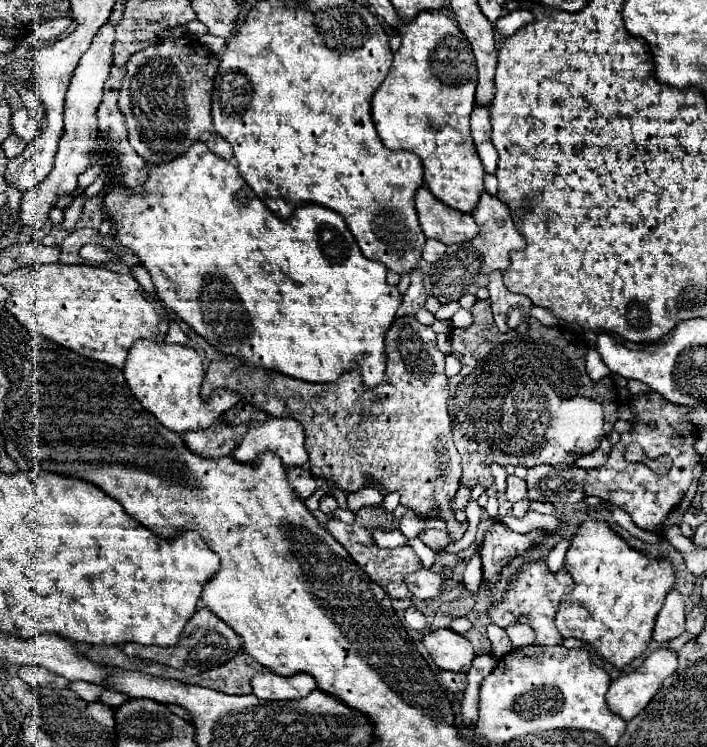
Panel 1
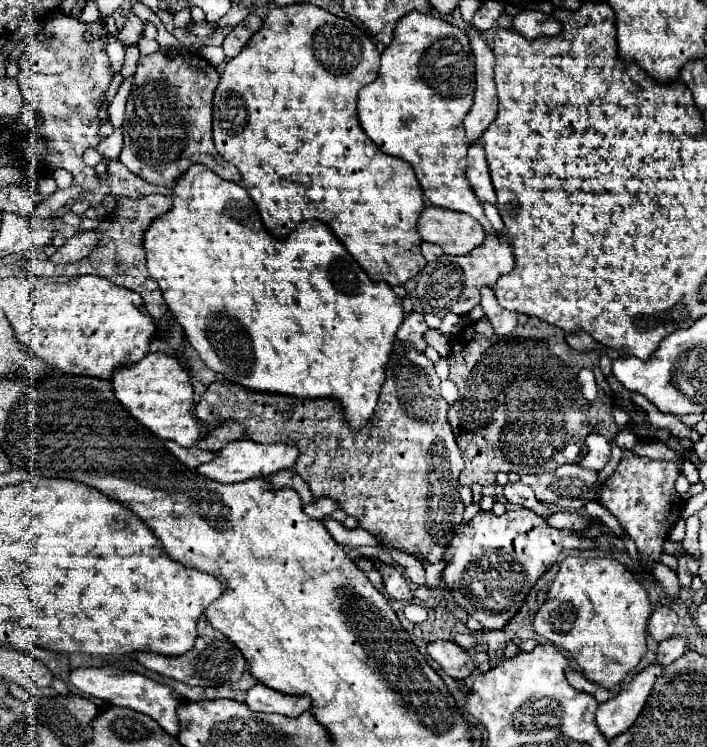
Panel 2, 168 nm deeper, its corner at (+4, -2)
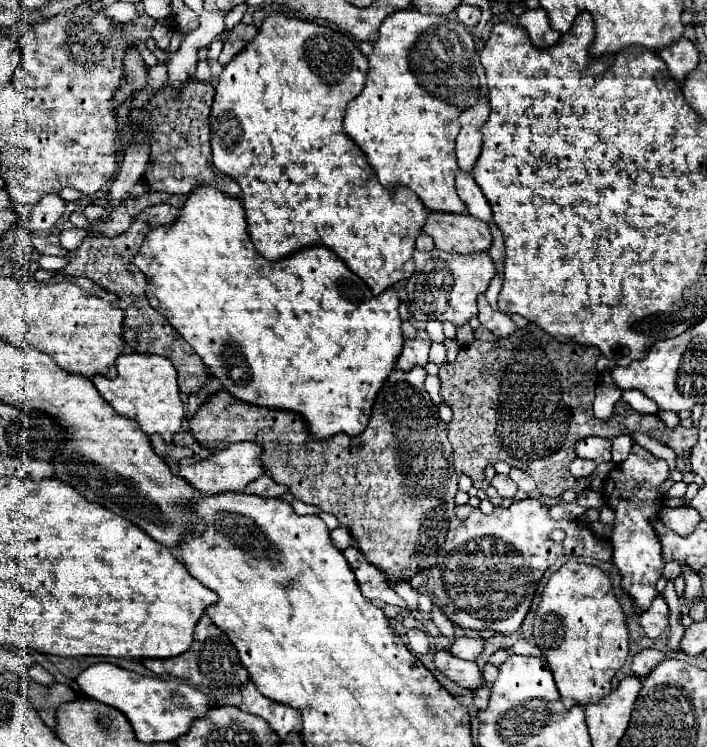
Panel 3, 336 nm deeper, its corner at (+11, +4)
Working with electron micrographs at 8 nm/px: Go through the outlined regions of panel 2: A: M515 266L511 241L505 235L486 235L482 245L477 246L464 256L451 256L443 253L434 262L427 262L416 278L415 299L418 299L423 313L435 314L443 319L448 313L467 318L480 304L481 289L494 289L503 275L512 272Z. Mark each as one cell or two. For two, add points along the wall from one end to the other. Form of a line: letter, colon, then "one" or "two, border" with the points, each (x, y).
A: one

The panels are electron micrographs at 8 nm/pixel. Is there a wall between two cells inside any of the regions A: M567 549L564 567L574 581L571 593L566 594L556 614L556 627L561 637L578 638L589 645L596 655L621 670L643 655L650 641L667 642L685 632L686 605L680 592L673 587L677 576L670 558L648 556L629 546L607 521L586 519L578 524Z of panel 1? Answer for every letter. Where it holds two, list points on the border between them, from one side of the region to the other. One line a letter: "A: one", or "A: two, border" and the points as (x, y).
A: two, border (673, 588), (664, 597), (662, 605), (656, 613), (652, 638)

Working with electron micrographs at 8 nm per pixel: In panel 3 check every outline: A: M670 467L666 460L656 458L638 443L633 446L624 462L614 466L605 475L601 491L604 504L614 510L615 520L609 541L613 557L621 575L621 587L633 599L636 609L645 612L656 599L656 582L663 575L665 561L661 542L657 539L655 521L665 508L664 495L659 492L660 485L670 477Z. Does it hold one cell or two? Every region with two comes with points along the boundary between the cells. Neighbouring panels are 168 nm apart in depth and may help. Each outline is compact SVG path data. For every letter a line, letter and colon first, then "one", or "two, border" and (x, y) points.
A: one

